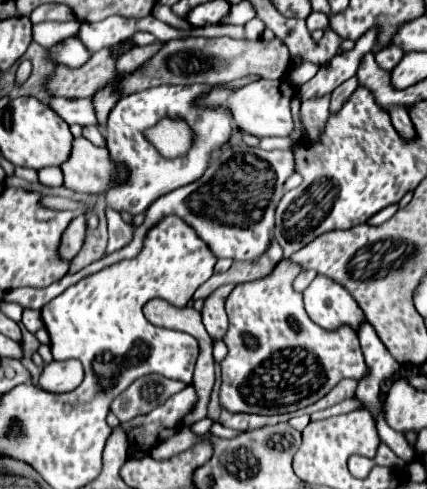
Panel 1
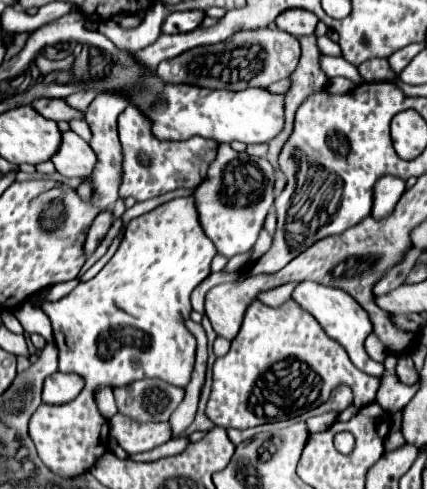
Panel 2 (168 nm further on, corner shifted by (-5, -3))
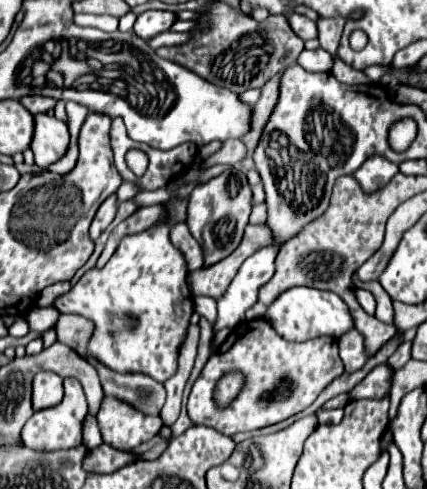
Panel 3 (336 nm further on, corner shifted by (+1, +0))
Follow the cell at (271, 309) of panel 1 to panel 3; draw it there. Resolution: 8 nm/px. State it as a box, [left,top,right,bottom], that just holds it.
[187,319,345,435]

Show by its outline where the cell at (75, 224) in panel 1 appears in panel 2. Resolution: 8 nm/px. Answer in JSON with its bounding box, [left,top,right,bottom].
[85,208,113,256]

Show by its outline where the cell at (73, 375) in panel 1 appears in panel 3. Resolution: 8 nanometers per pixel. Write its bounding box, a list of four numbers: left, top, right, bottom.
[33,371,63,409]

